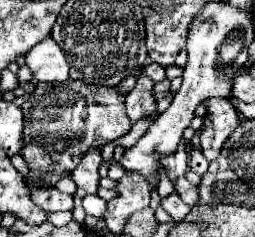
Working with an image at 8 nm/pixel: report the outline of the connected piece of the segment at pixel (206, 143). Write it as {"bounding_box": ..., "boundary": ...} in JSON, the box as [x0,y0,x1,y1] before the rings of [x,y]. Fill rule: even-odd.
{"bounding_box":[201,98,237,162],"boundary":[[[213,98],[203,102],[207,114],[203,116],[203,128],[201,128],[201,150],[205,158],[211,162],[219,156],[219,150],[223,142],[229,138],[229,134],[235,130],[237,122],[237,110],[235,106],[225,98]]]}

